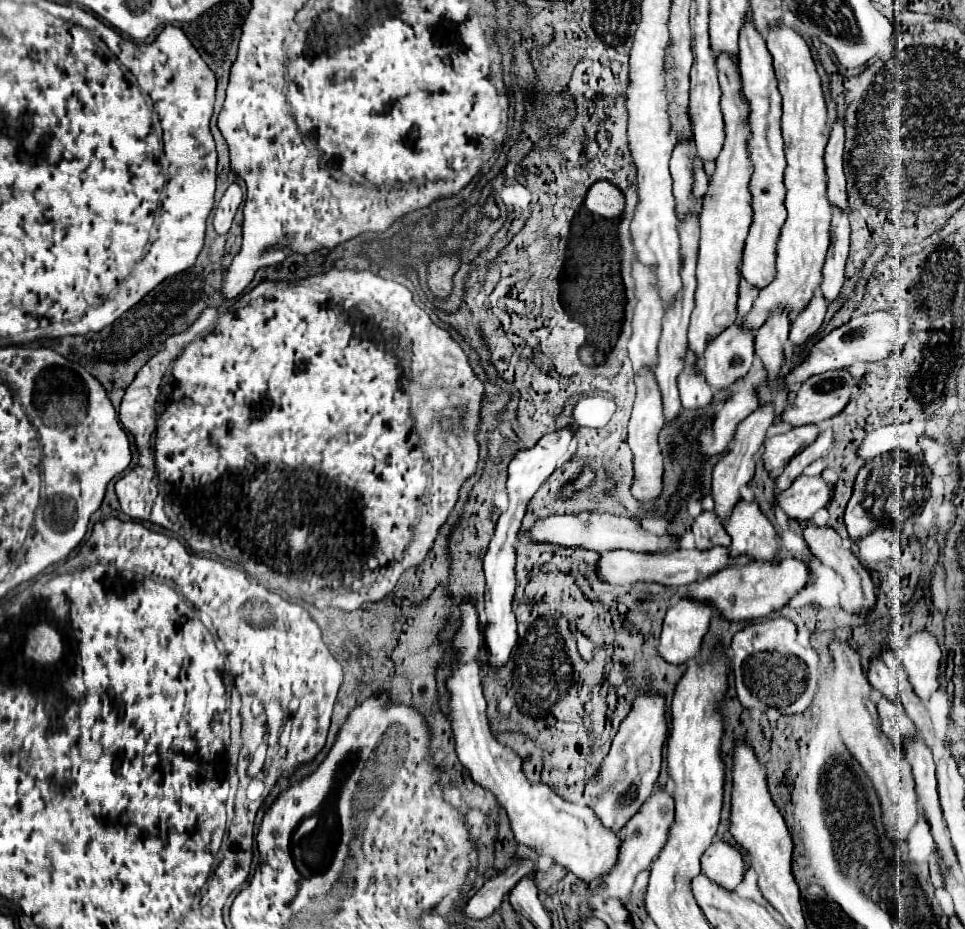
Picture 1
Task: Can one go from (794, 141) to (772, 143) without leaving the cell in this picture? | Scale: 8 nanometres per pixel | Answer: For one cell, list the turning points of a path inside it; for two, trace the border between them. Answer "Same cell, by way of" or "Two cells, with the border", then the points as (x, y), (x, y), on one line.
Two cells, with the border (784, 197), (787, 195), (787, 189), (784, 185), (787, 161), (784, 153), (784, 138), (781, 132), (782, 96), (779, 88)

